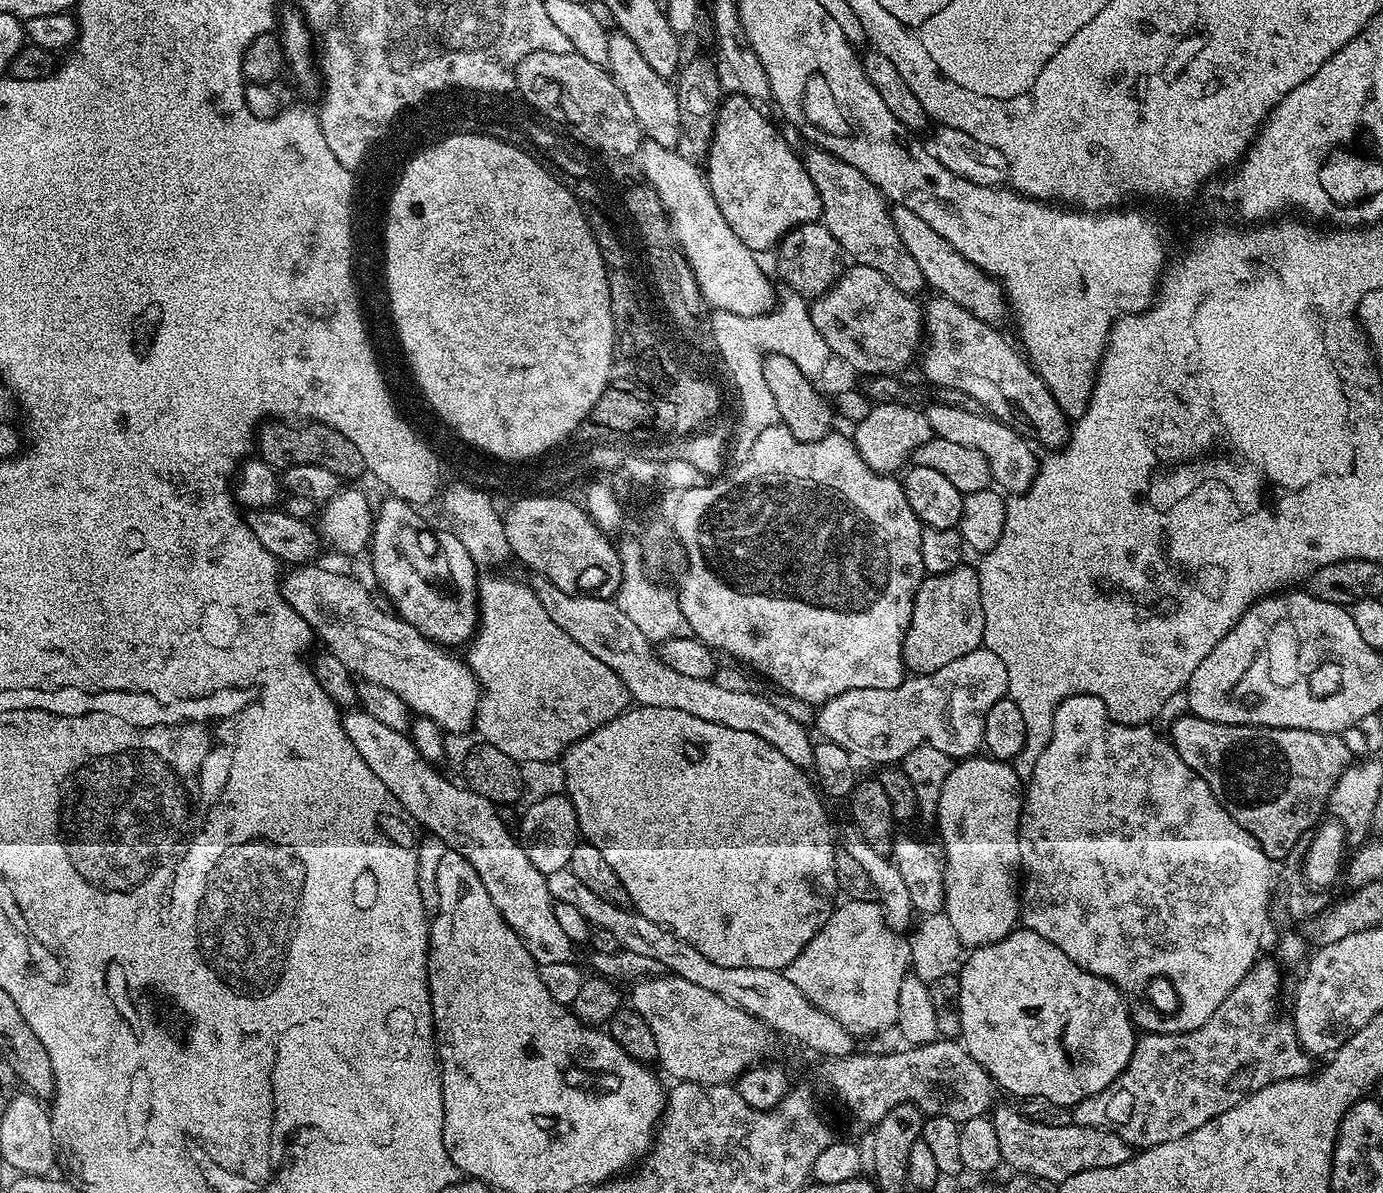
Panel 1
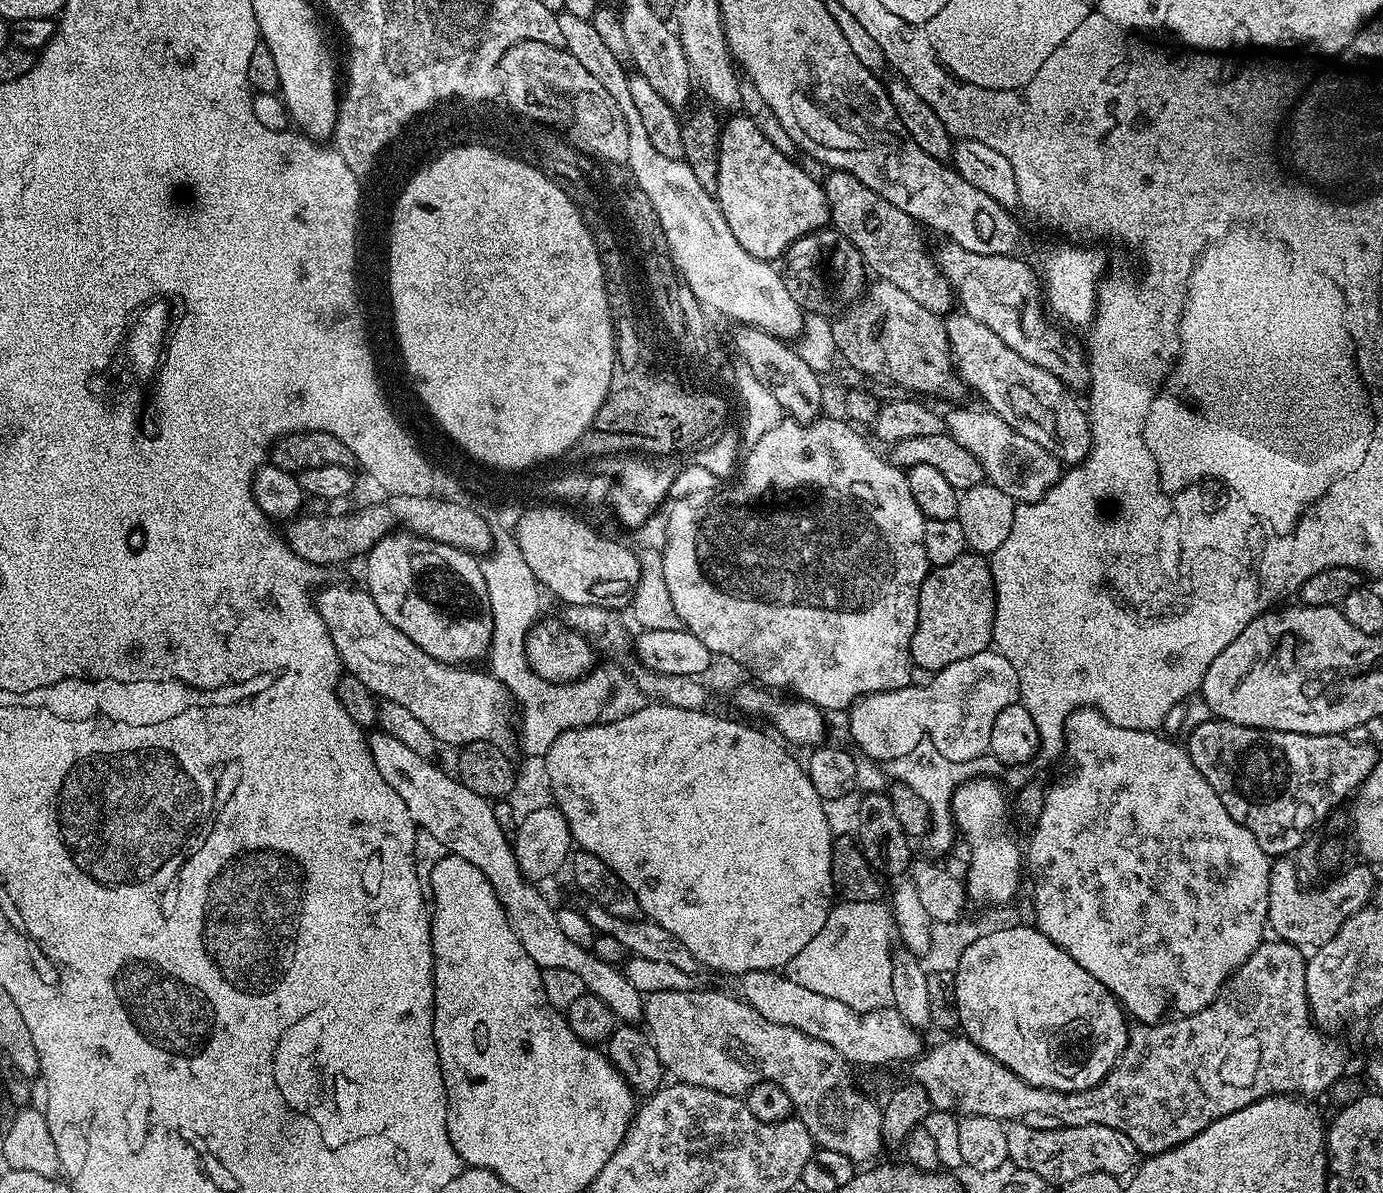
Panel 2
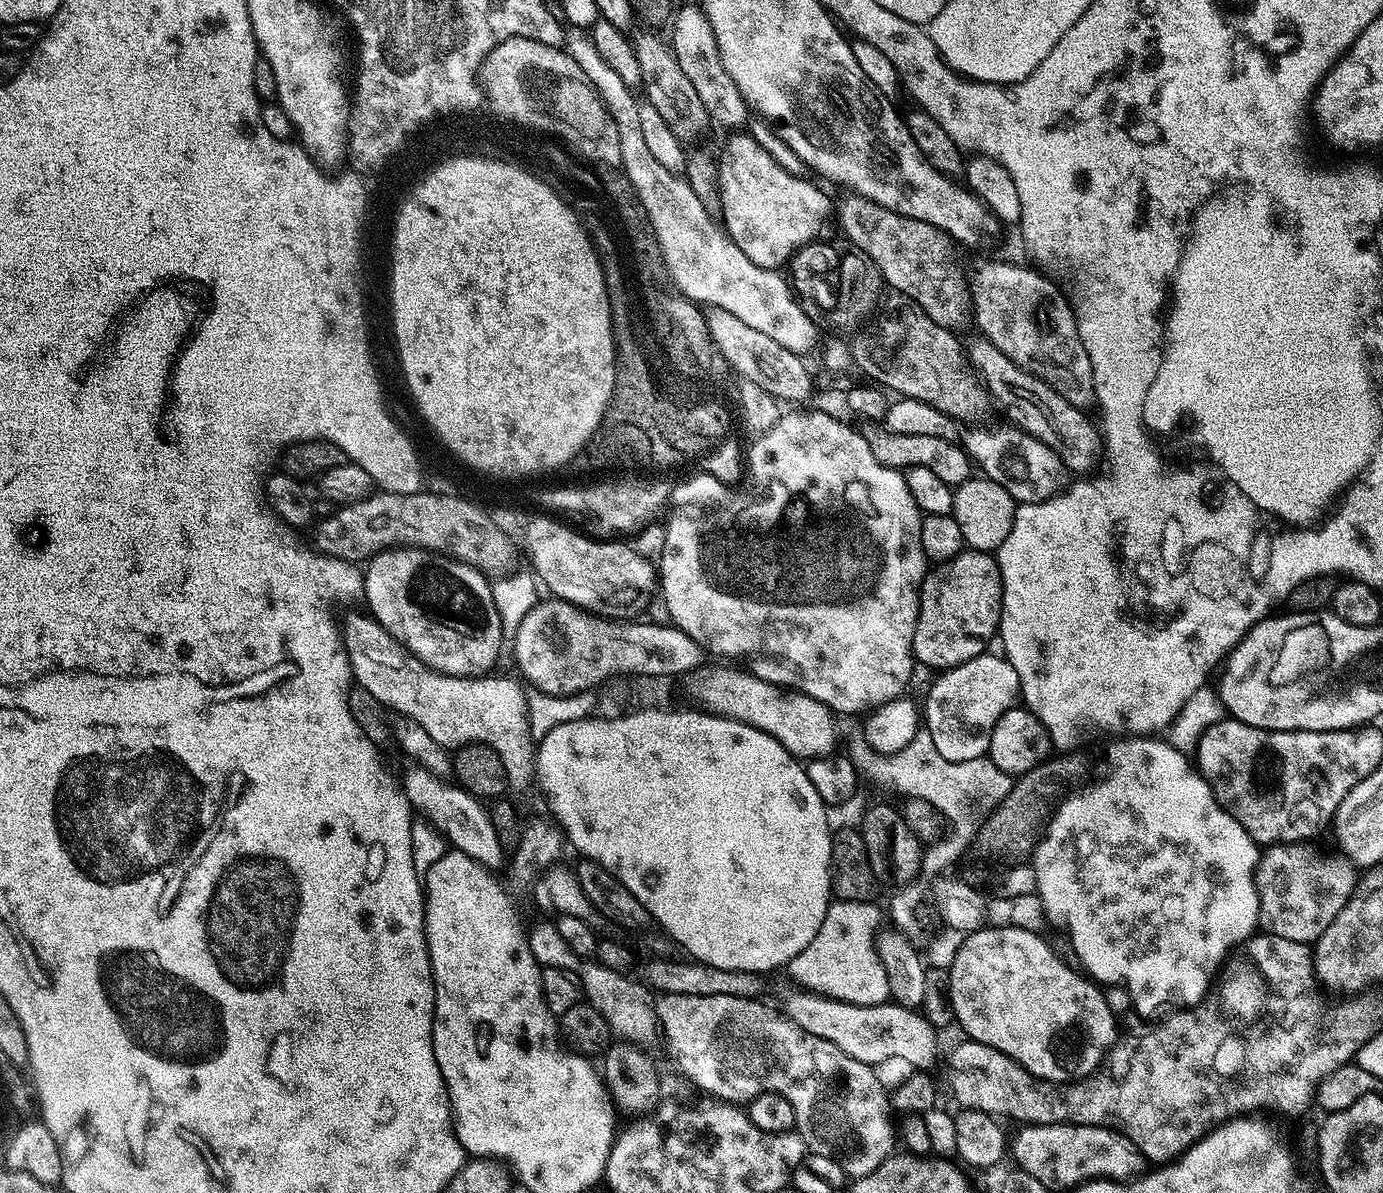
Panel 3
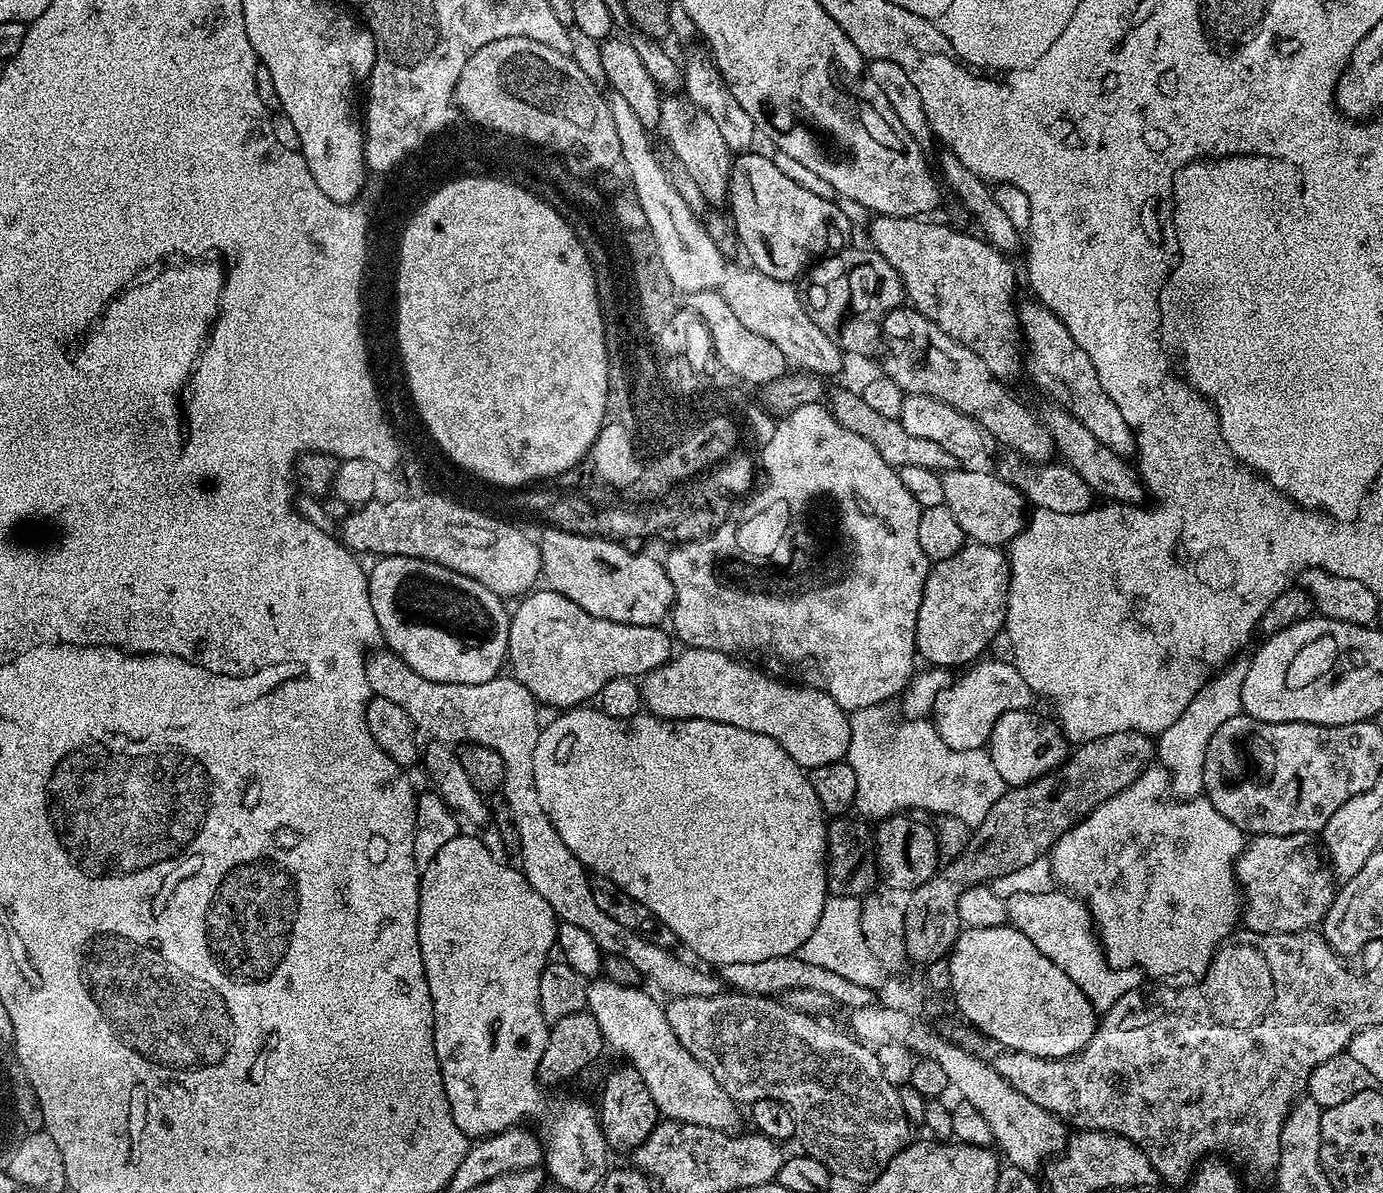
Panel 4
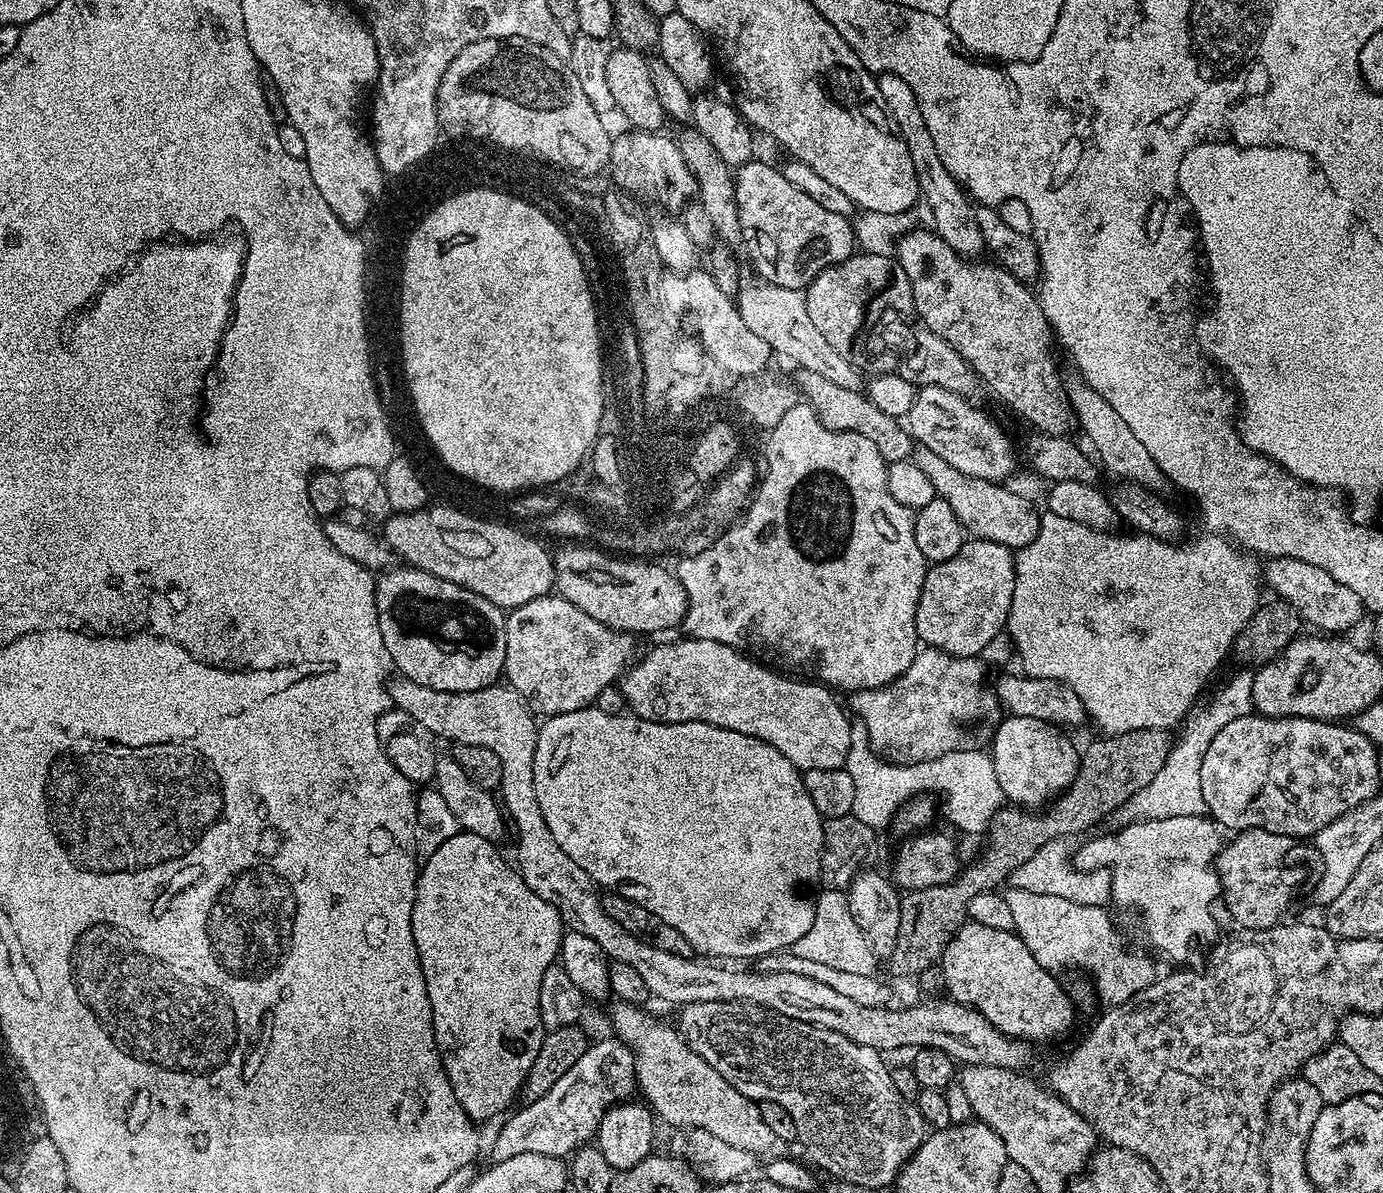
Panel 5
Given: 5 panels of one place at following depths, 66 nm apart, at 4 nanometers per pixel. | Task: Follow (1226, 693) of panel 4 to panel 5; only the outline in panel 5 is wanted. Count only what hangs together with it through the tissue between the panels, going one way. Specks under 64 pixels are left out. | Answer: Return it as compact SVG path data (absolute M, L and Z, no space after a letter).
M1251 671L1234 673L1209 698L1208 704L1202 705L1203 703L1201 703L1187 717L1186 723L1179 729L1179 732L1181 731L1180 740L1178 736L1162 770L1158 770L1154 782L1150 782L1142 790L1138 790L1138 794L1131 796L1123 808L1119 809L1118 816L1121 816L1121 821L1135 822L1137 820L1205 815L1206 809L1202 798L1202 758L1206 754L1206 750L1210 750L1210 742L1214 742L1214 734L1218 734L1218 730L1222 730L1222 726L1226 726L1226 722L1234 722L1234 718L1247 716L1253 711L1252 678Z

